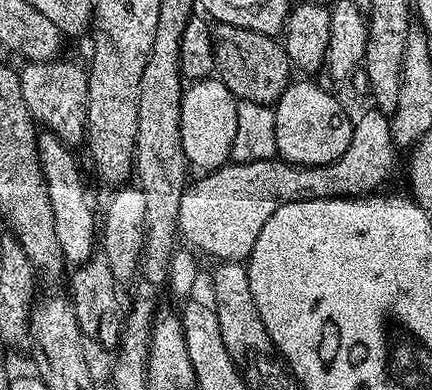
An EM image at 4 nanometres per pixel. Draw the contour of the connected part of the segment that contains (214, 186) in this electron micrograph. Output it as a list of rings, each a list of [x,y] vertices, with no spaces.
[[[369,107],[361,118],[356,118],[347,151],[329,165],[292,165],[280,159],[238,161],[198,176],[201,178],[194,185],[190,184],[181,196],[181,213],[177,217],[180,236],[184,240],[186,237],[195,248],[214,253],[217,259],[230,255],[247,259],[255,247],[255,239],[259,239],[259,231],[263,231],[263,223],[267,223],[279,207],[324,197],[372,195],[392,175],[396,152],[386,114]]]

